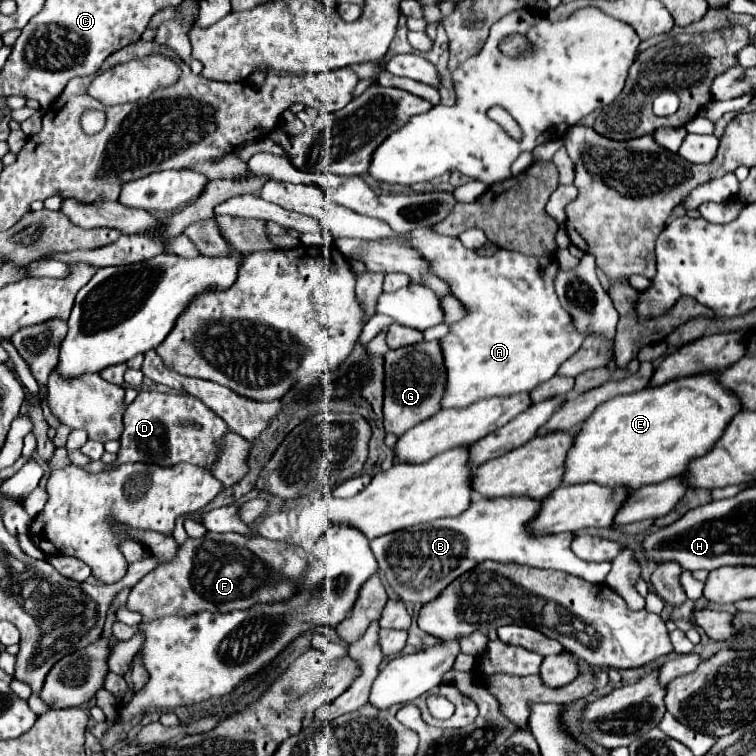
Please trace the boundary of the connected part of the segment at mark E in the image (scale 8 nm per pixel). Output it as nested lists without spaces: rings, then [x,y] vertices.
[[[716,373],[684,377],[660,387],[610,399],[580,425],[564,461],[562,485],[598,483],[636,491],[680,475],[688,461],[708,453],[730,419],[740,411],[738,399],[718,383]]]

